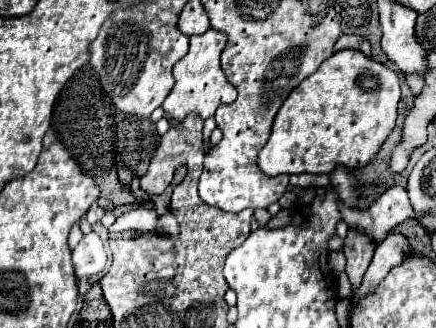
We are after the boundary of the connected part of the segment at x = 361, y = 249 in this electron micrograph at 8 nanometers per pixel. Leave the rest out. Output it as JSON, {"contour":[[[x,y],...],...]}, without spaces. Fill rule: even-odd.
{"contour":[[[348,230],[348,236],[344,238],[344,256],[346,256],[346,274],[352,282],[352,288],[356,290],[362,282],[362,276],[372,260],[372,254],[374,254],[374,248],[372,242],[368,242],[366,236],[360,236],[360,232],[356,230]]]}

